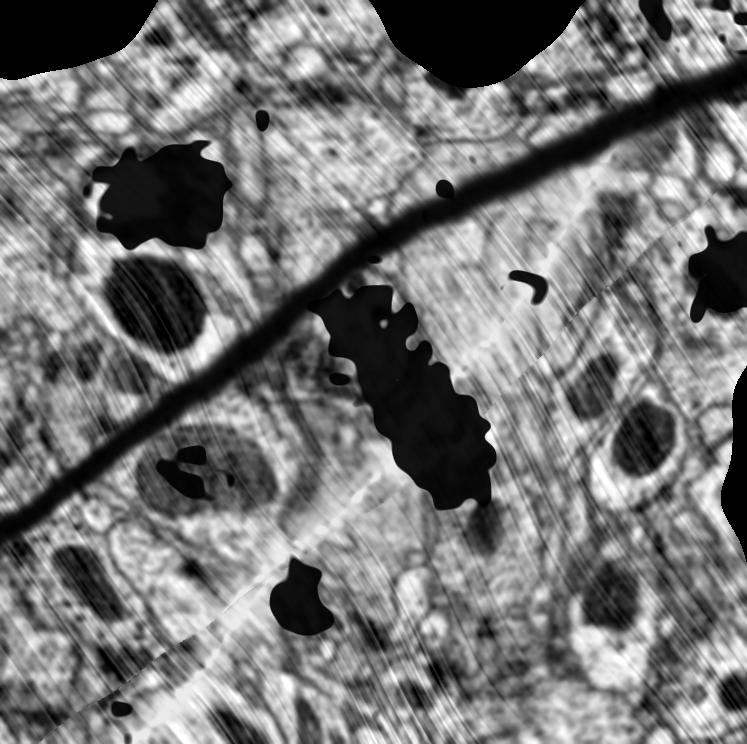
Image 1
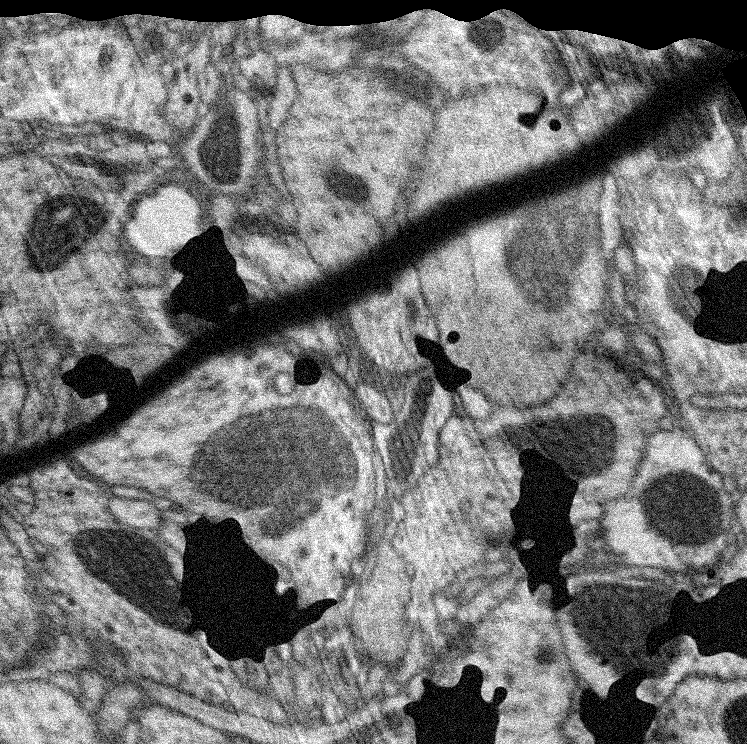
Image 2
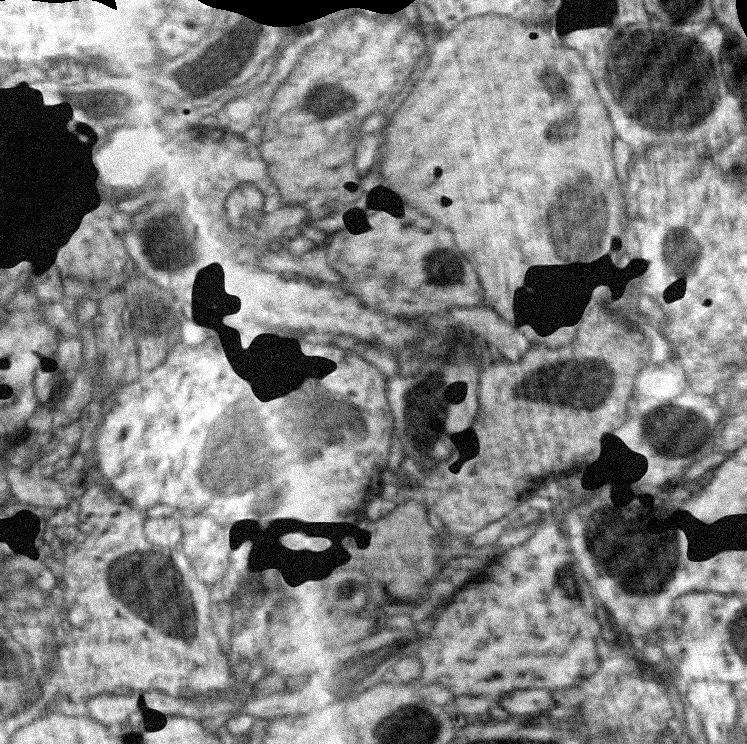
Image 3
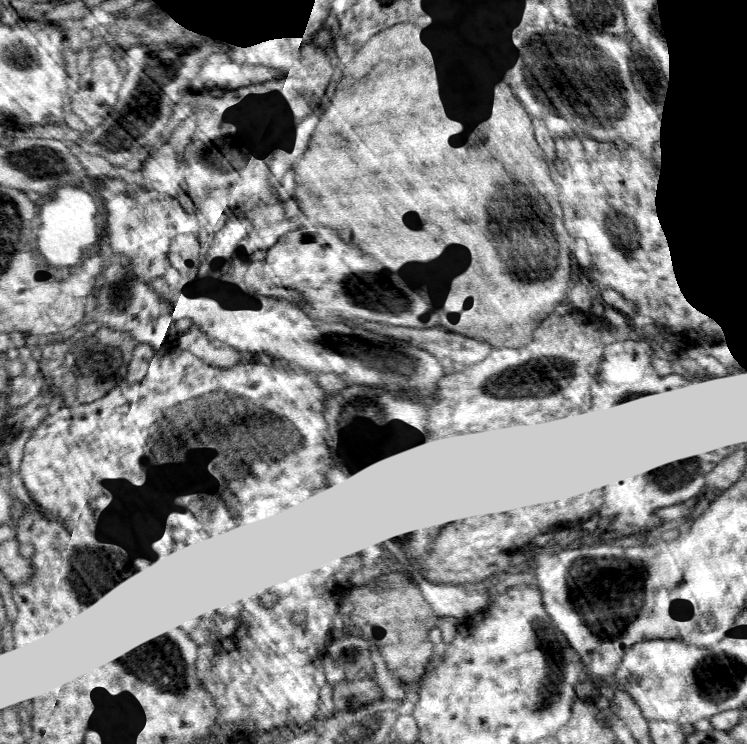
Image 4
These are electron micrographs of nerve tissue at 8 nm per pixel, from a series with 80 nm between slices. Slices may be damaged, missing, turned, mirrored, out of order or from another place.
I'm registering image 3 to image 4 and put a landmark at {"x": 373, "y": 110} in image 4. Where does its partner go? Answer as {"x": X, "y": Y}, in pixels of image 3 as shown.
{"x": 457, "y": 93}

